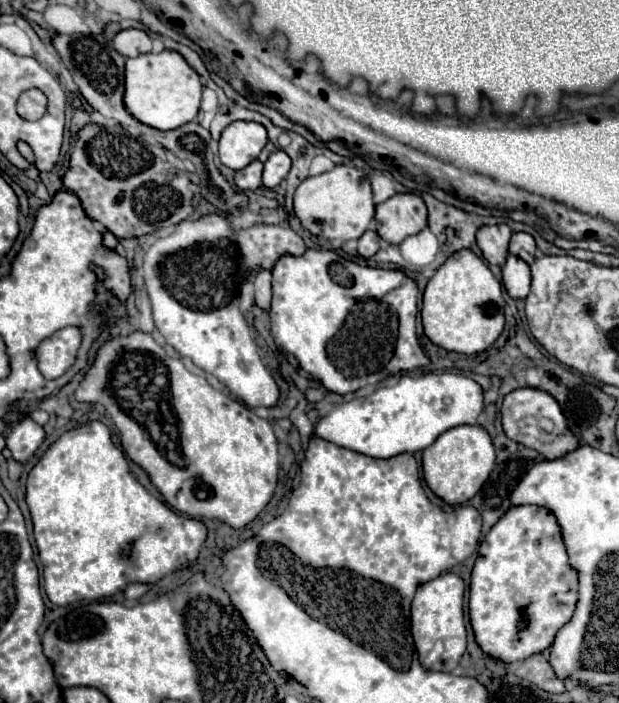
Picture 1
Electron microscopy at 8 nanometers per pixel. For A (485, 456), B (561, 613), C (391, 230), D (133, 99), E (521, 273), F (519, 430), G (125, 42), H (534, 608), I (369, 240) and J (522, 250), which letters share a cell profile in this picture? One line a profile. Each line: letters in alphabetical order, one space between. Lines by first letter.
A
B H
C
D
E
F
G
I
J

